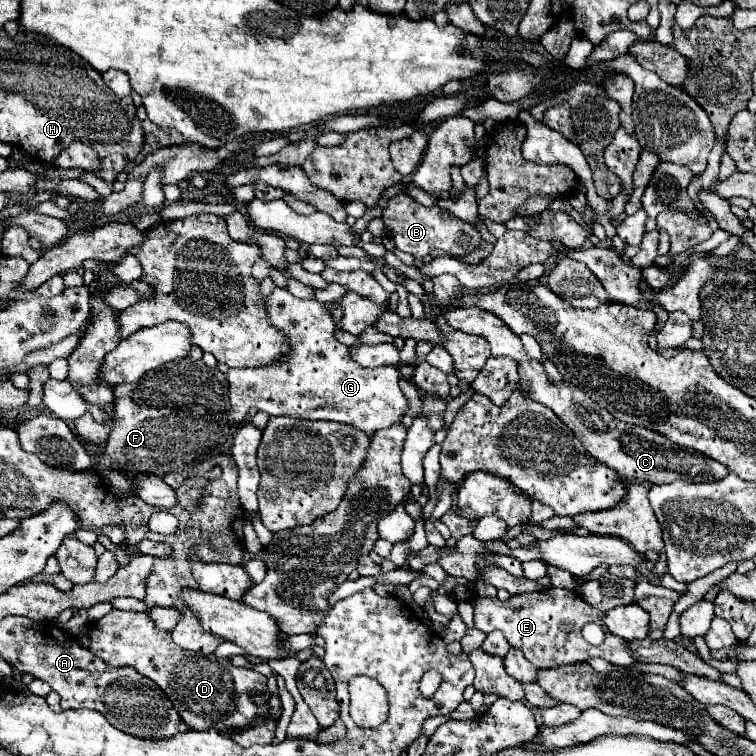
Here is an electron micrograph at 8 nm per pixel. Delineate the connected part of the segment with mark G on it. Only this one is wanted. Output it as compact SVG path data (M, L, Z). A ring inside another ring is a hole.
M274 289L266 299L268 319L286 331L292 341L292 355L284 357L282 361L258 367L258 369L228 369L228 383L230 383L230 409L226 419L230 423L242 423L248 415L250 407L266 411L268 415L288 415L298 419L322 419L322 421L338 421L346 425L354 425L364 433L374 433L380 429L388 429L394 423L400 423L402 417L408 413L410 403L402 395L398 387L398 369L392 365L386 367L360 367L350 355L348 347L338 343L334 337L334 321L328 315L328 309L312 299L298 299L286 289Z

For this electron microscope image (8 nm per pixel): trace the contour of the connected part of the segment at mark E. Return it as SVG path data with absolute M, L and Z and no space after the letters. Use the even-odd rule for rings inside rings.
M550 587L548 591L512 595L508 601L500 601L496 597L490 599L490 597L472 595L468 599L468 603L472 603L472 607L474 607L474 625L480 631L490 633L494 629L500 629L504 633L504 637L508 639L508 643L512 647L520 649L526 655L526 659L540 669L580 663L590 657L602 657L602 659L610 661L612 665L632 665L634 663L634 657L630 655L630 651L626 647L626 641L616 639L616 635L612 635L612 633L606 633L606 641L598 647L584 641L582 627L590 621L604 625L604 621L602 621L604 613L596 611L592 605L584 603L584 599L580 599L580 595L570 593L566 589Z

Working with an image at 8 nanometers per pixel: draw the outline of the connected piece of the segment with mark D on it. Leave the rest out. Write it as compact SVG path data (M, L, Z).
M112 609L108 615L88 625L88 637L92 641L90 651L106 665L130 665L152 679L168 695L168 699L172 699L184 723L188 723L194 731L216 729L220 733L232 733L270 711L268 705L254 705L250 697L252 691L266 691L264 675L252 671L250 667L234 667L228 659L220 659L214 653L206 657L192 655L190 651L178 647L170 633L158 629L144 613Z

